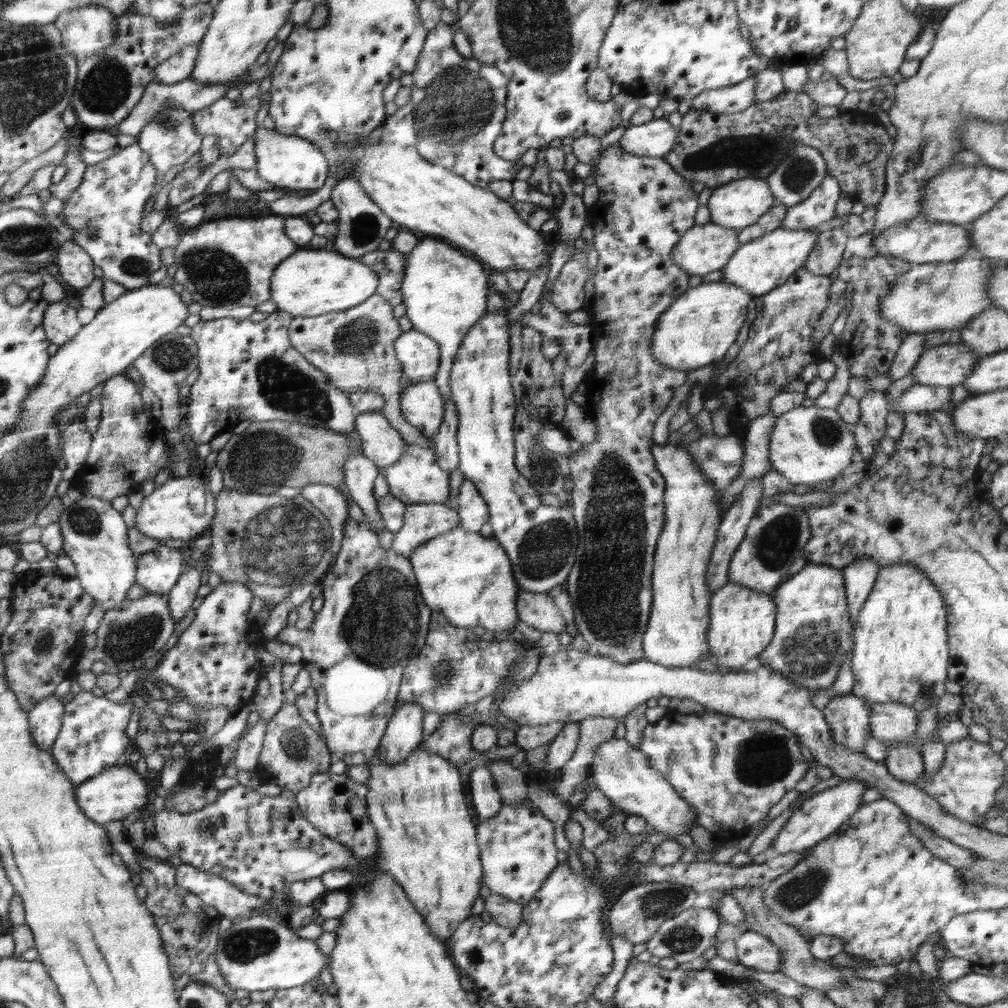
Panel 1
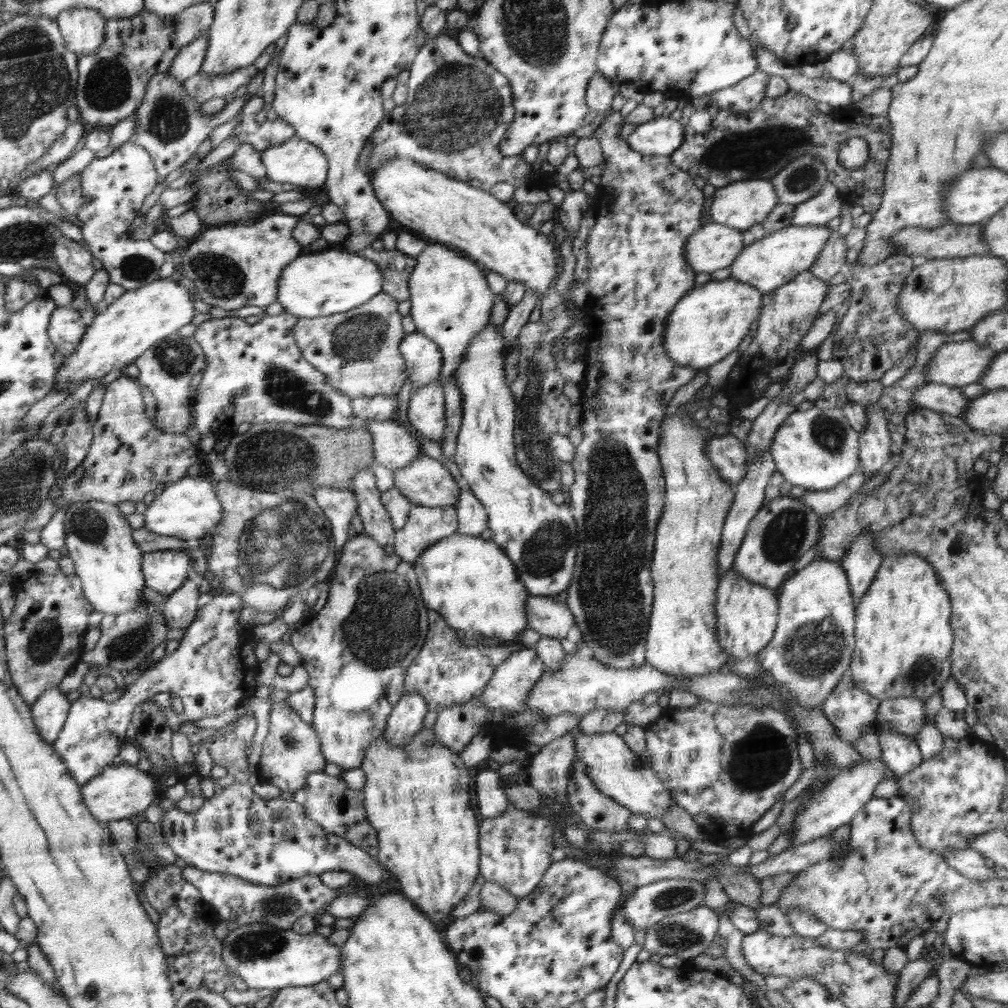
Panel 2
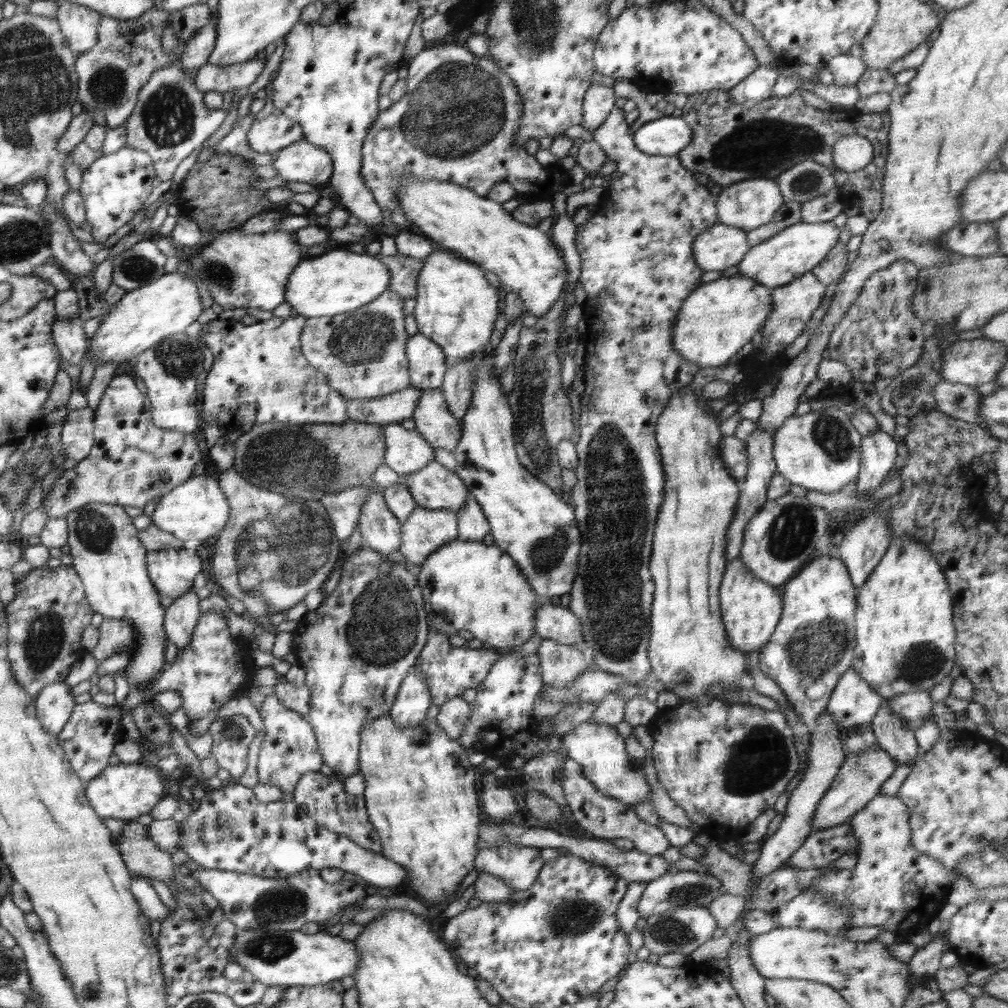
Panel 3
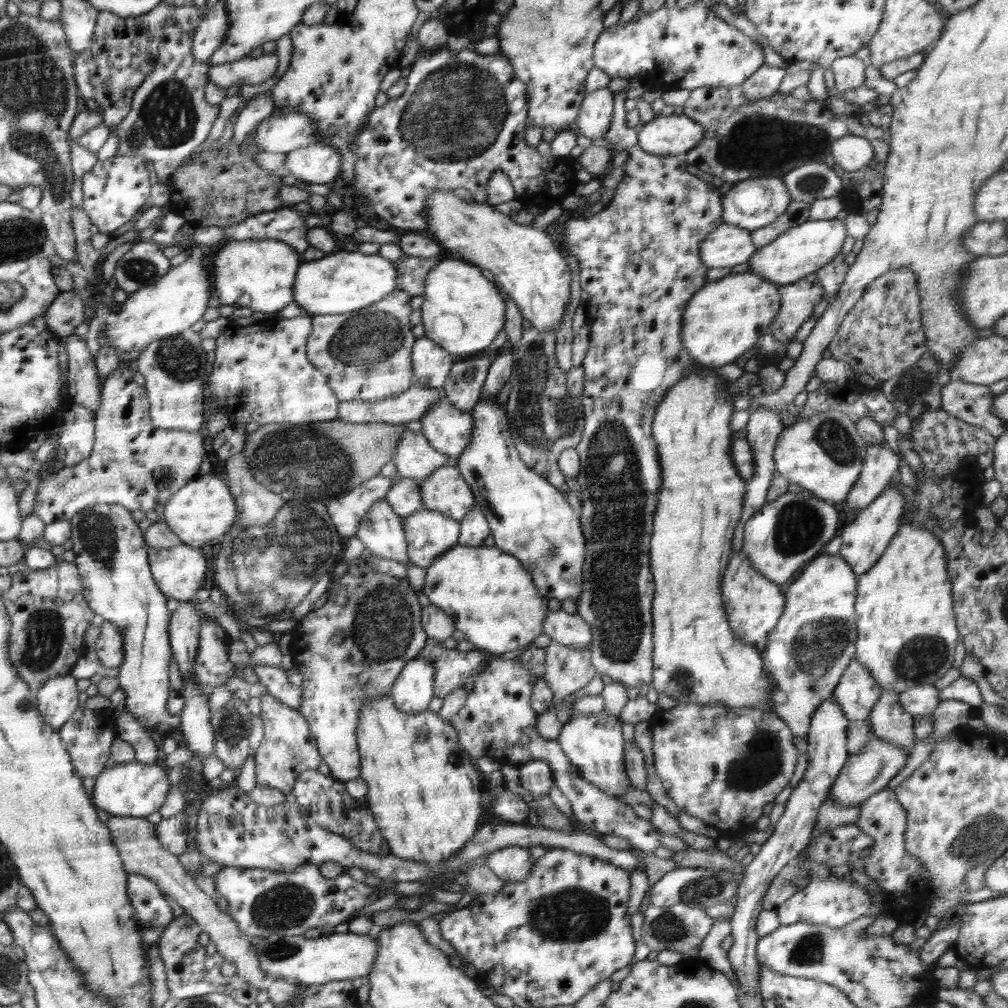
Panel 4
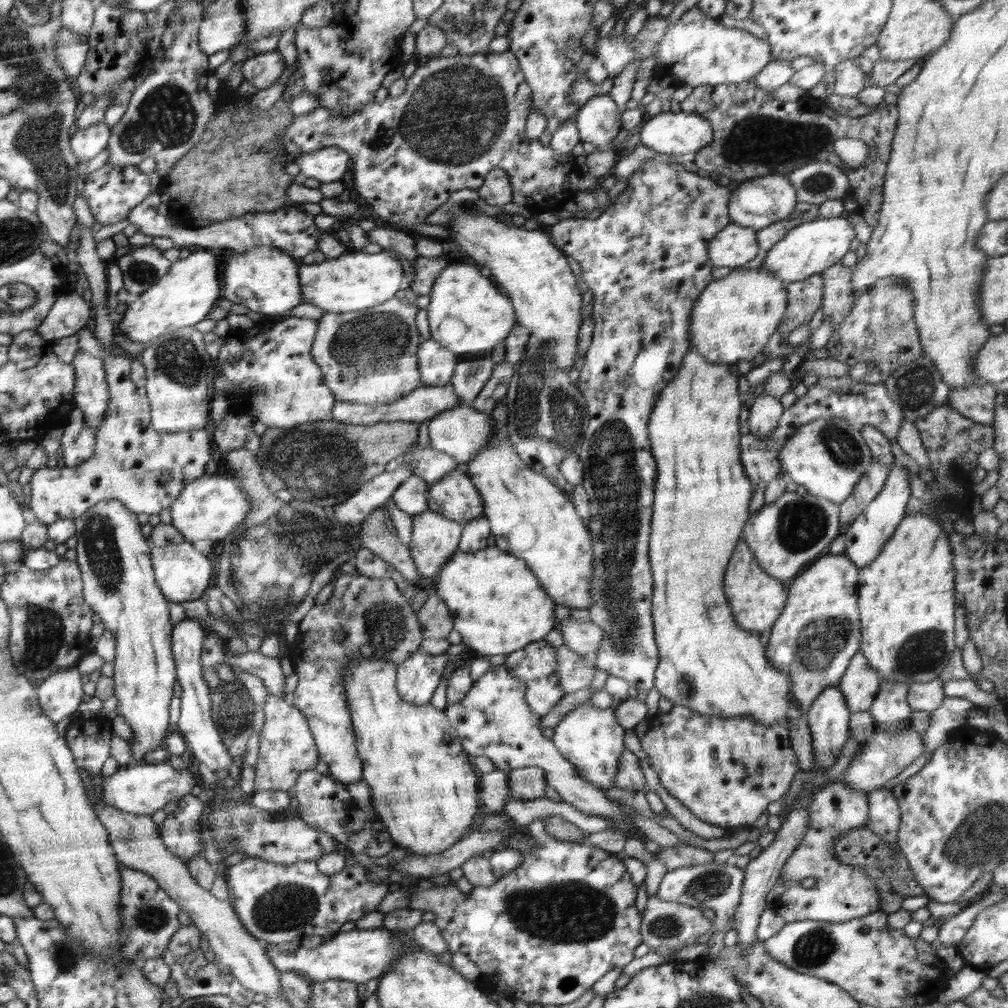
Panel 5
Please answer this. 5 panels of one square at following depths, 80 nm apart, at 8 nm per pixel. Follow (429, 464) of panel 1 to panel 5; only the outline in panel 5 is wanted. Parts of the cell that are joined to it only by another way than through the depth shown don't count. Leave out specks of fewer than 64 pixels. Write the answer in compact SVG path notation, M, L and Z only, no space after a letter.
M461 468L429 486L428 509L462 526L470 520L484 518L484 501Z

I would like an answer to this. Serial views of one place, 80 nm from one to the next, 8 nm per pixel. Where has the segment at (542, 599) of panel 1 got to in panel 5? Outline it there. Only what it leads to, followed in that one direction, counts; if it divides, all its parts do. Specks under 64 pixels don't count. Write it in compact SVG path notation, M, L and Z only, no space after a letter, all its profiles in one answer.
M580 619L554 620L554 630L560 630L564 645L572 652L587 655L596 652L604 642L604 631L592 621L582 622Z

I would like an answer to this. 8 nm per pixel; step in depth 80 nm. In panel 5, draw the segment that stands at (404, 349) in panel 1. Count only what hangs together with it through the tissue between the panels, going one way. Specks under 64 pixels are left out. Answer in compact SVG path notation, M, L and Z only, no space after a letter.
M431 338L420 343L417 359L421 384L442 386L449 383L461 357Z

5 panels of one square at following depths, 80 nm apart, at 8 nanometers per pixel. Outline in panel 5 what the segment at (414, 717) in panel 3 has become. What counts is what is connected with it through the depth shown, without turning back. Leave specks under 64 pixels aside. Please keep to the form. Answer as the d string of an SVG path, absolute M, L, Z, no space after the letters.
M464 644L451 645L443 654L431 655L420 649L397 667L396 690L404 702L416 706L429 704L434 690L441 681L446 661L452 655L460 655L467 649Z

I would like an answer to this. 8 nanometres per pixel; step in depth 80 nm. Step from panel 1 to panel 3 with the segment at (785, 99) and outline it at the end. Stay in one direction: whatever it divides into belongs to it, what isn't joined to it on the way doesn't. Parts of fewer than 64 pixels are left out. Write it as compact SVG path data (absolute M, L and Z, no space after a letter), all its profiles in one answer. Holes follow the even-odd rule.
M710 90L694 93L683 106L681 117L692 129L692 140L687 144L682 152L678 152L680 165L686 170L706 174L715 184L722 187L731 184L750 180L751 178L769 178L775 180L781 172L800 164L802 160L812 159L816 163L822 164L830 171L834 177L835 186L839 189L840 202L845 209L858 207L861 213L874 220L881 211L883 199L883 178L885 175L886 160L889 154L889 130L891 127L891 118L889 111L880 113L864 114L854 110L818 110L813 106L807 105L804 98L797 93L782 97L771 97L759 102L756 106L746 108L739 104L734 104L730 99L730 90ZM852 135L863 136L867 138L875 149L872 162L865 169L854 172L846 172L834 167L832 149L837 140L843 136Z

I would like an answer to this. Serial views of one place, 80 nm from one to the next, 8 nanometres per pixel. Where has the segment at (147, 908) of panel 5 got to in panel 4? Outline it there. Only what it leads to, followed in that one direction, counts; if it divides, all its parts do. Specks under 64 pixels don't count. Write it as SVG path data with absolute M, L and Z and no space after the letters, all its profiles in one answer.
M130 874L130 904L136 913L146 951L154 942L160 944L165 928L175 918L165 898L166 895L149 877Z

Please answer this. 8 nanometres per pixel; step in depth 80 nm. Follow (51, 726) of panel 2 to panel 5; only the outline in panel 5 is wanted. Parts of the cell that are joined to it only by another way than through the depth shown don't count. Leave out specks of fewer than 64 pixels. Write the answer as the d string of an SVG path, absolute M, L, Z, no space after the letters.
M76 666L50 675L36 686L41 708L53 722L63 725L62 718L70 716L82 704L82 678Z

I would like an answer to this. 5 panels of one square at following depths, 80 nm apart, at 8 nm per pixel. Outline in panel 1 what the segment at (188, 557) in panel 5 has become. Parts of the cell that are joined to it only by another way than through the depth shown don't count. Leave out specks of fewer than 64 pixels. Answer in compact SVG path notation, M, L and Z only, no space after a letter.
M162 546L137 558L137 583L150 593L167 593L184 574L180 549Z

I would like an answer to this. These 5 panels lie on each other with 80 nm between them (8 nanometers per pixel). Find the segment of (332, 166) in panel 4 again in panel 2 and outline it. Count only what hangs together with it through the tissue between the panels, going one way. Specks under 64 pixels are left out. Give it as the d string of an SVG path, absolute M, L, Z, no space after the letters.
M292 135L277 145L261 154L266 179L289 182L302 189L324 187L329 163L315 144Z

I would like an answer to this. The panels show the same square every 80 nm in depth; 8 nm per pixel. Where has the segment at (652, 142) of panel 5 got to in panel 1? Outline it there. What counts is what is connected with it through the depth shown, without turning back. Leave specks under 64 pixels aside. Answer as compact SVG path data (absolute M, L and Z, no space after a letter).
M664 116L644 124L629 125L617 143L624 153L664 158L674 148L678 133Z

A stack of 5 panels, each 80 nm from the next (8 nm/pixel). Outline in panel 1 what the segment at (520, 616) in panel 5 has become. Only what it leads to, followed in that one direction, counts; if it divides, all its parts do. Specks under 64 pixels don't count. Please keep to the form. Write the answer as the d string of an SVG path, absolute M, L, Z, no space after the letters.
M454 528L452 532L446 532L442 536L436 536L422 544L420 548L414 549L410 556L415 580L419 584L423 601L432 611L440 611L453 624L460 628L483 627L485 630L493 631L494 634L510 630L517 631L522 625L517 613L517 590L520 586L514 579L512 564L506 551L496 542L494 538L484 538L476 531Z

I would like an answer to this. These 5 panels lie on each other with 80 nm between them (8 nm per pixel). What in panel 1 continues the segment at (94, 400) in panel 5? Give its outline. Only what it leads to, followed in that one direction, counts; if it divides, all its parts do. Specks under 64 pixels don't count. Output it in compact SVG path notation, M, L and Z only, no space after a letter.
M68 301L52 302L45 308L44 329L50 343L62 346L68 343L83 327L74 307Z

